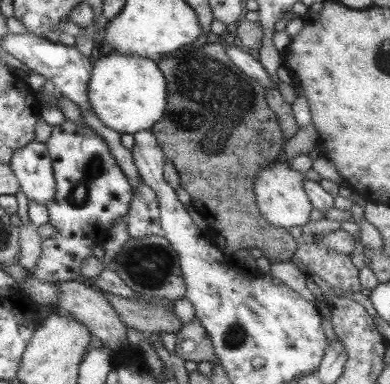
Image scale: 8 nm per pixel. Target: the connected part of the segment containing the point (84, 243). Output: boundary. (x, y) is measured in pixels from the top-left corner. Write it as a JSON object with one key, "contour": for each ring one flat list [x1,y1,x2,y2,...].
{"contour":[[65,119,52,125,45,148,54,176,54,197,46,201,45,208,48,210,47,223,56,233,42,239,40,256,28,274,46,283,80,280,79,263,92,255,91,245,102,243,97,241,98,233,108,230,110,222,125,217,132,188,104,140,85,124]]}

